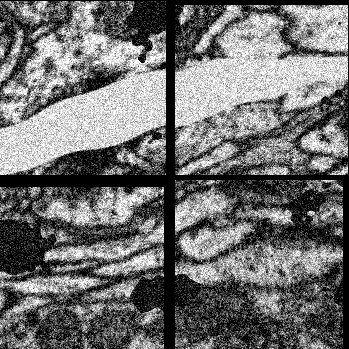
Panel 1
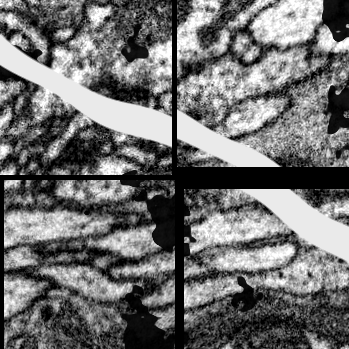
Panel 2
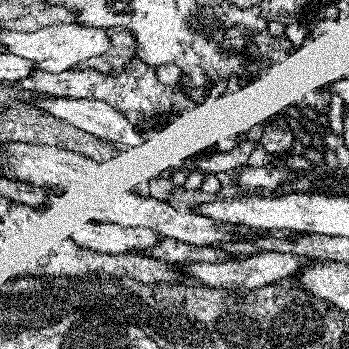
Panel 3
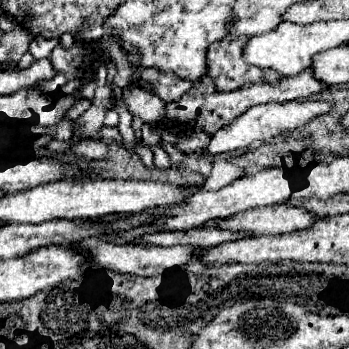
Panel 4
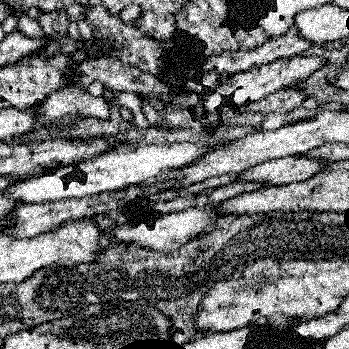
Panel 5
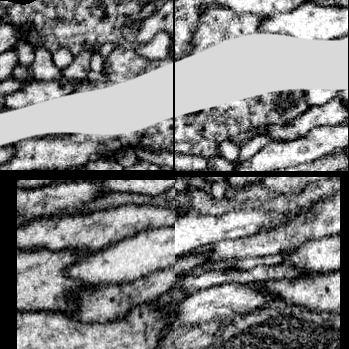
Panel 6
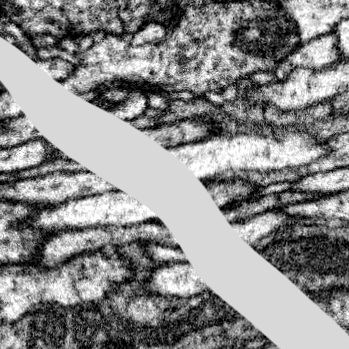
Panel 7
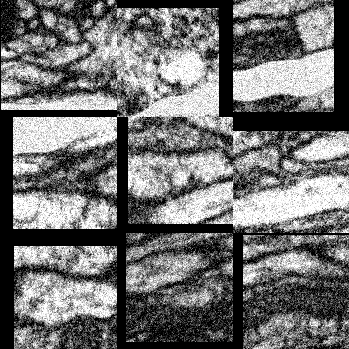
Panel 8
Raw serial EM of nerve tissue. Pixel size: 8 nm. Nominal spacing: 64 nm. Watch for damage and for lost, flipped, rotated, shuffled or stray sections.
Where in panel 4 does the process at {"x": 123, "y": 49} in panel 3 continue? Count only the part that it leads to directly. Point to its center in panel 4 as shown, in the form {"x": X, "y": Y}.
{"x": 226, "y": 65}

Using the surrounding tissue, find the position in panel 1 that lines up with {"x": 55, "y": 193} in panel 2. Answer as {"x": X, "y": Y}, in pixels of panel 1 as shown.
{"x": 45, "y": 209}

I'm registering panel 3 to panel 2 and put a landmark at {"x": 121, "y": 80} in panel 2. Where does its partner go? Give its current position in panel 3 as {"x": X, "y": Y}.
{"x": 233, "y": 84}

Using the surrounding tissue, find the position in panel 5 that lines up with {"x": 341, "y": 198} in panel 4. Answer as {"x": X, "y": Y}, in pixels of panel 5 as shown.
{"x": 325, "y": 151}

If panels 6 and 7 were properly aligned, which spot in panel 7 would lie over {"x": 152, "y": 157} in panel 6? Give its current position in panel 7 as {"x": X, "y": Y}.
{"x": 140, "y": 93}

